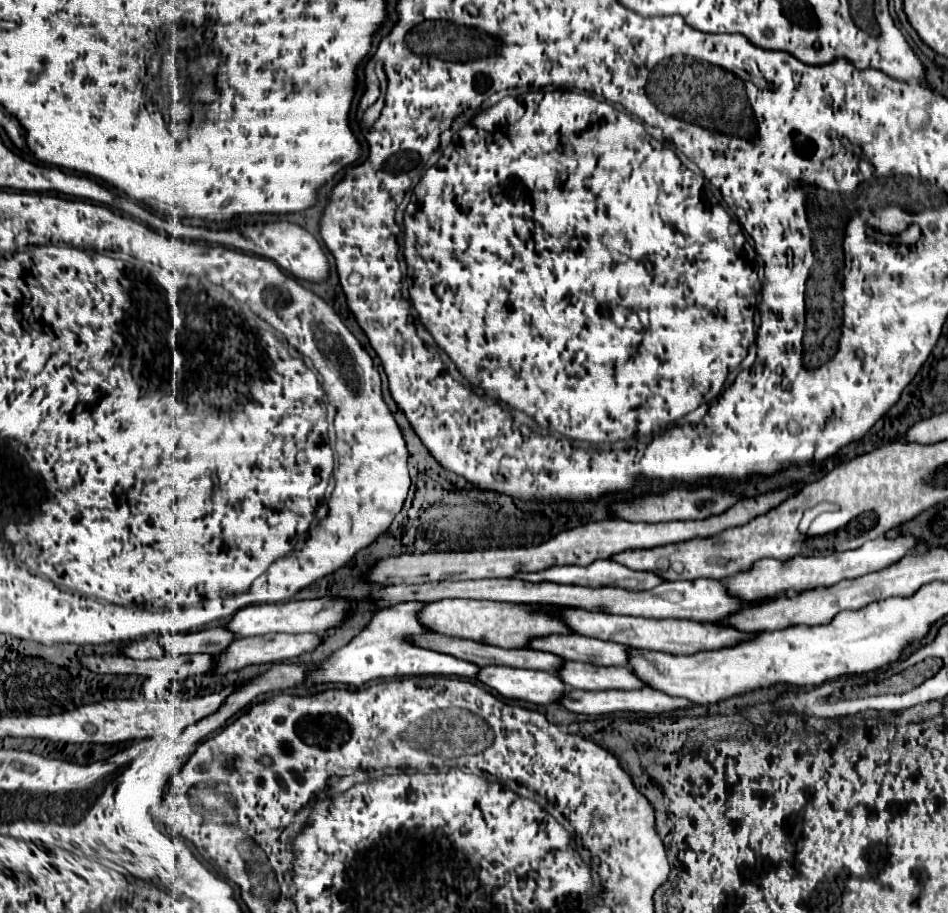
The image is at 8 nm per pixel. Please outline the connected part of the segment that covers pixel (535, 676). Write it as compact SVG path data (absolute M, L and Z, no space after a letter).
M486 665L478 671L478 681L496 689L506 699L530 701L536 705L548 705L562 697L564 683L546 671L530 671L516 667Z

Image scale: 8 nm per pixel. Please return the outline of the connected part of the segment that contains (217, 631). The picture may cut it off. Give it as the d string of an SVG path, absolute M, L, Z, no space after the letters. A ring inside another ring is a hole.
M206 627L190 633L164 633L158 637L158 643L170 655L194 655L194 653L210 653L218 655L230 641L234 633L222 627Z

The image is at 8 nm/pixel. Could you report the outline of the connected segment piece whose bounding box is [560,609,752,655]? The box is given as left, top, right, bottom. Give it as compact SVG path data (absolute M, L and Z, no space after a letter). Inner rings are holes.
M562 609L560 617L566 617L566 625L574 629L578 635L596 637L604 641L614 641L634 649L650 649L664 651L672 655L692 655L698 651L712 651L734 645L734 641L742 641L752 637L748 633L740 633L732 627L718 623L694 623L684 619L642 619L642 617L626 617L626 615L608 615L608 613L592 613L584 609Z

